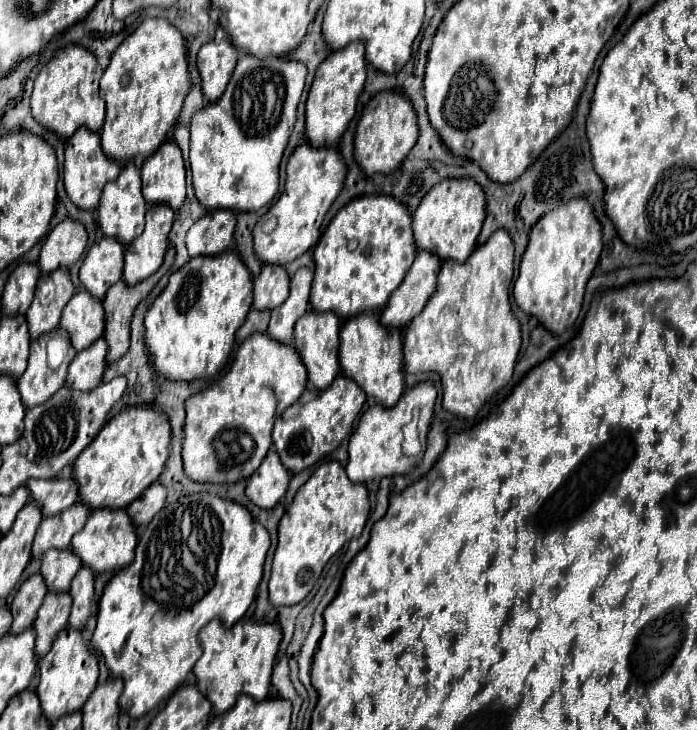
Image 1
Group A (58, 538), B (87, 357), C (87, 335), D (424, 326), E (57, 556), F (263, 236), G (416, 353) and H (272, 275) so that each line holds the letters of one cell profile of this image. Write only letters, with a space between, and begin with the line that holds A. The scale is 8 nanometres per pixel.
A
B
C
D G
E
F
H

